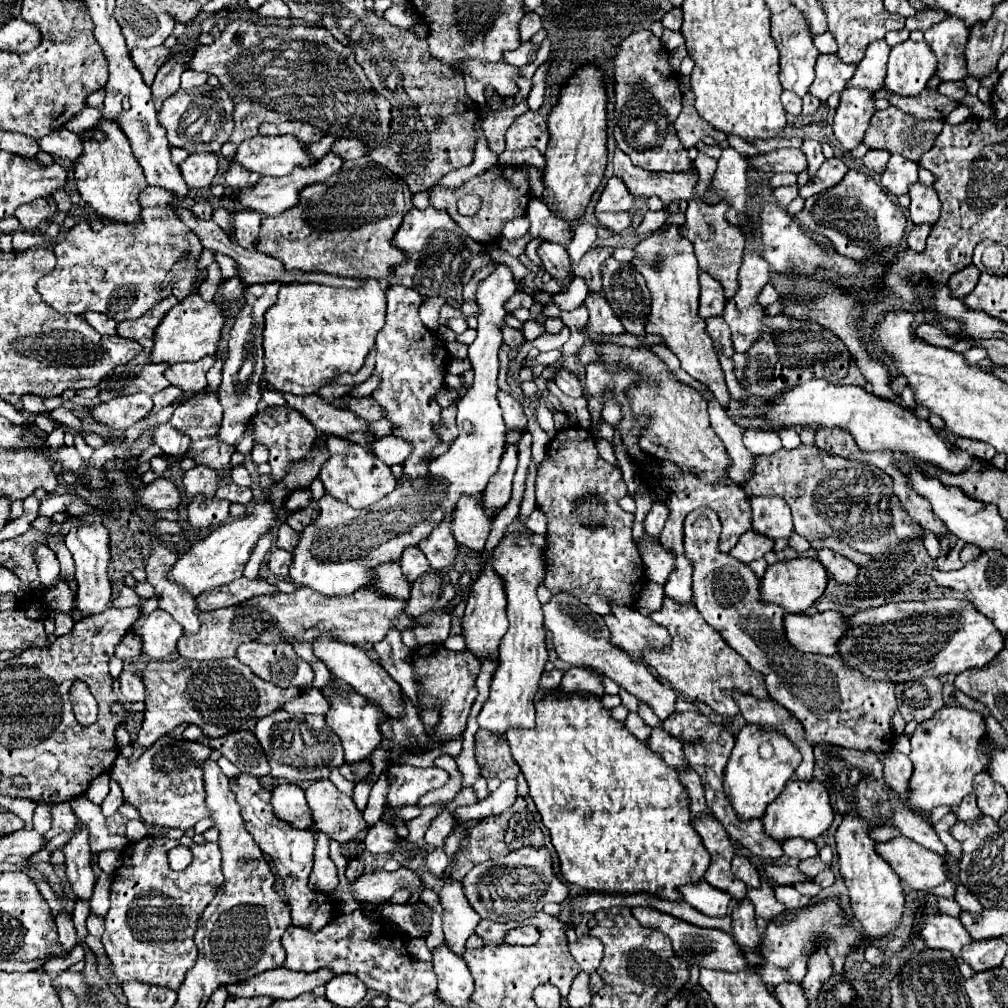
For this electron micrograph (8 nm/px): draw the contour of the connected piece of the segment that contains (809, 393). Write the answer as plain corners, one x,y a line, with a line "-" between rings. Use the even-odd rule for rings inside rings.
808,380
794,386
788,392
782,392
772,404
766,404
766,418
788,428
844,428
848,430
862,450
892,450
896,454
914,456
924,462
938,464
948,472
964,472
974,460
968,452
958,448
948,450
944,440
936,436
936,430
928,420
918,418
914,412
890,402
880,400
878,396
866,392
858,386
840,386
826,380

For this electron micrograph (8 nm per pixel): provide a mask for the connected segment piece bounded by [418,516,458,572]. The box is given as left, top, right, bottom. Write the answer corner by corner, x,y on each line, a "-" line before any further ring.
448,516
444,520
444,524
440,524
436,530
432,530
432,536
428,536
428,540
424,540
424,544
418,546
424,552
424,556
428,558
430,568
434,572
450,566
458,552
458,546
452,540
450,522
452,522
452,516

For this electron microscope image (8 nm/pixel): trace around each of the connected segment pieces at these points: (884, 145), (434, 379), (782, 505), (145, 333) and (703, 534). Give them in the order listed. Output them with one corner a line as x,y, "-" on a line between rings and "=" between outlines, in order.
890,106
886,110
878,110
876,112
876,116
872,118
870,130
866,132
864,144
868,148
888,150
890,154
898,152
900,156
918,162
920,156
932,148
936,136
942,132
942,126
944,126
944,120
918,120
918,118
914,118
914,116
898,110
896,106
=
394,284
386,292
388,310
386,310
386,324
376,336
376,370
374,374
382,376
380,388
372,394
376,402
380,402
386,408
388,420
392,420
398,430
394,430
396,436
408,440
412,448
412,456
404,462
404,474
408,478
422,478
428,472
428,460
426,454
440,444
436,436
436,424
440,420
442,408
438,402
434,402
434,394
444,384
446,374
446,350
438,348
438,340
432,338
432,332
422,324
418,316
418,308
422,304
422,296
418,292
412,292
410,288
404,288
400,284
=
778,494
752,496
750,506
752,506
752,528
756,532
772,540
790,538
794,530
790,508
=
174,296
164,298
156,308
152,308
152,312
146,312
140,320
128,320
124,324
118,324
118,336
136,340
146,352
150,352
154,346
154,334
156,334
158,324
170,312
170,308
176,304
178,304
178,300
=
696,508
686,516
684,522
684,548
686,556
694,562
694,604
698,612
704,616
704,620
716,628
722,638
734,648
740,656
746,658
746,662
762,672
766,680
766,688
770,698
780,702
784,708
788,708
804,726
806,740
810,744
832,744
842,748
854,748
854,750
872,750
876,754
886,754
892,750
894,734
890,726
890,718
896,712
896,694
892,682
878,682
872,678
866,678
856,668
850,668
840,656
822,656
822,654
804,654
796,650
784,634
784,608
776,604
768,604
760,598
760,580
756,574
730,554
718,552
718,536
720,536
720,520
716,512
708,508

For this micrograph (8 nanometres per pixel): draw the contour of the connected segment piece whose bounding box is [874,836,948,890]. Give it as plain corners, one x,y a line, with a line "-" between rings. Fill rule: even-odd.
904,836
892,838
888,842
878,842
874,850
906,884
916,890
934,888
948,880
944,872
944,860
936,852
926,850

